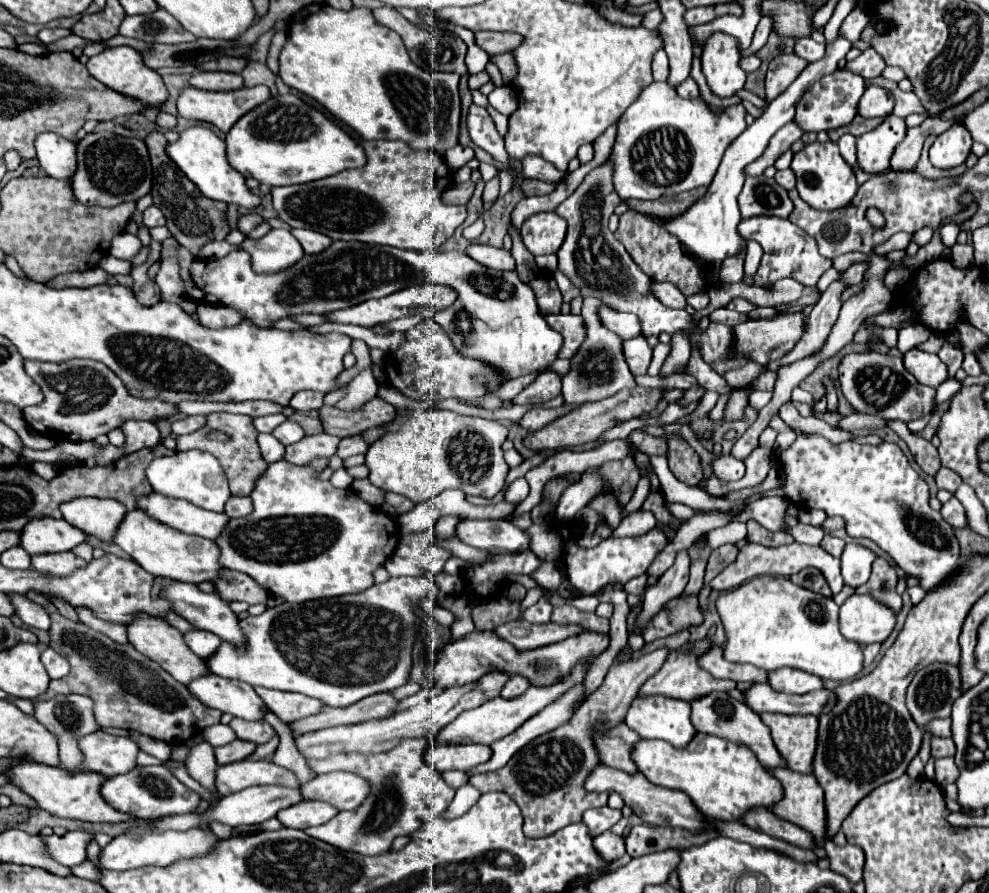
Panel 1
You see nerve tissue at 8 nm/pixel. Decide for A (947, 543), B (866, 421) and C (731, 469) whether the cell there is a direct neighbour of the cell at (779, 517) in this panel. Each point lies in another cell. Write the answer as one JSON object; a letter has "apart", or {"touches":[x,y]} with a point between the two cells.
{"A":{"touches":[778,495]},"B":"apart","C":"apart"}

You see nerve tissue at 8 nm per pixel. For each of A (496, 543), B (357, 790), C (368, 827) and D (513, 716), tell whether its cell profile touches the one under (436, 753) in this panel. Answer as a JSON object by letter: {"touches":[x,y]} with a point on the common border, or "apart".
{"A":"apart","B":"apart","C":{"touches":[429,762]},"D":{"touches":[460,744]}}

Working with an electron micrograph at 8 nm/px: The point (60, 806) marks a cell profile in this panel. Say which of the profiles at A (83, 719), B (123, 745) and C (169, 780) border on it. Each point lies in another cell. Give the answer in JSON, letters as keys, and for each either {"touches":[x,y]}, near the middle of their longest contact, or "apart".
{"A":{"touches":[68,771]},"B":{"touches":[96,772]},"C":{"touches":[110,803]}}

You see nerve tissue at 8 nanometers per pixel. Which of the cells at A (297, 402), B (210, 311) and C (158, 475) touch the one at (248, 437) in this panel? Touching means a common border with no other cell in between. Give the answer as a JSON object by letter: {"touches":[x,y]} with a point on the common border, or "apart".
{"A":"apart","B":"apart","C":{"touches":[217,461]}}

